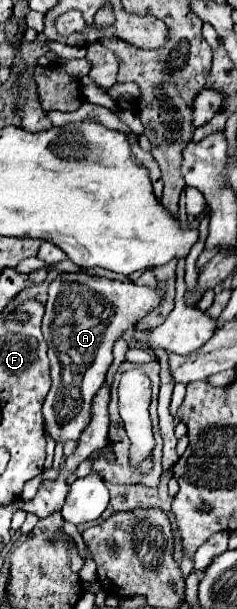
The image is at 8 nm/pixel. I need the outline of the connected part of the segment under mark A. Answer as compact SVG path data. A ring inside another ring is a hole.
M64 272L58 274L48 288L46 314L42 320L44 340L48 342L48 358L52 368L52 388L42 404L42 416L46 420L46 432L54 442L78 440L80 432L88 426L92 416L92 396L104 384L104 376L108 366L112 364L112 346L118 338L122 338L128 330L134 330L136 324L152 312L152 308L160 306L164 300L166 288L150 288L138 286L136 282L120 282L108 280L100 276L90 276L86 272ZM92 296L102 302L102 308L94 310ZM60 314L66 316L64 334L60 336ZM80 362L90 362L88 368L80 374Z

